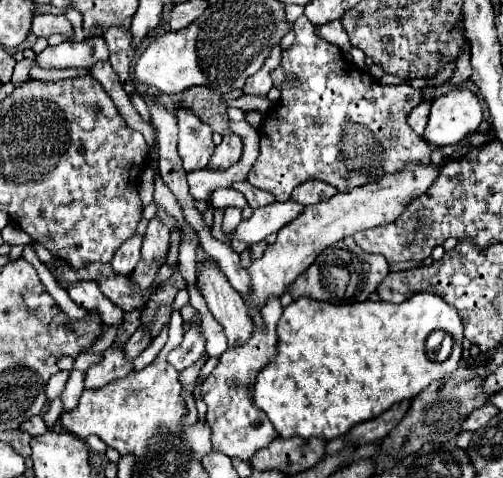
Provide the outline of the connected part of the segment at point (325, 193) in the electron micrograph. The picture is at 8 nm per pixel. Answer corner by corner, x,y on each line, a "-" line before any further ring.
307,181
307,183
301,183
293,191
291,199
295,199
301,205
313,205
317,201
331,199
335,193
337,193
337,189
331,187
329,183
323,183
323,181

